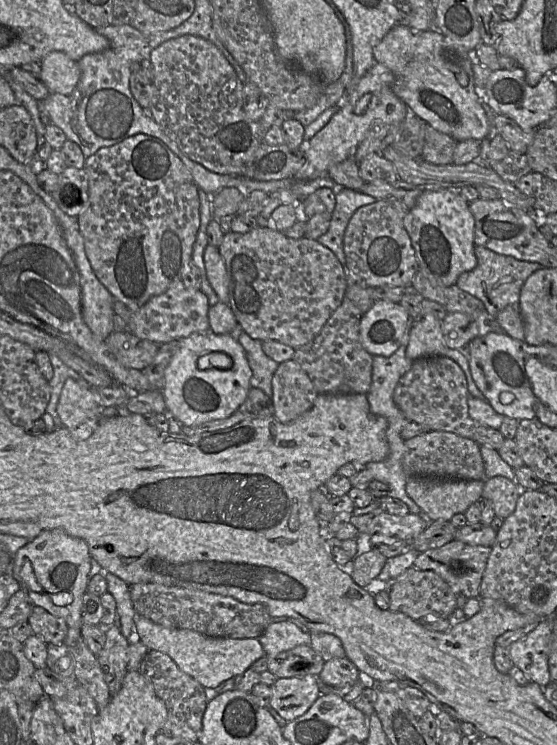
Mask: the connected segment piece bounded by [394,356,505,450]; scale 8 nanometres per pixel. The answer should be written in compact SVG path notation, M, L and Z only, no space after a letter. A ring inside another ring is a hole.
M431 356L414 361L412 368L399 380L394 391L394 402L408 422L415 422L430 431L452 432L459 436L469 438L479 445L485 445L498 450L505 437L497 429L481 425L469 416L468 412L469 390L467 380L461 367L446 356Z

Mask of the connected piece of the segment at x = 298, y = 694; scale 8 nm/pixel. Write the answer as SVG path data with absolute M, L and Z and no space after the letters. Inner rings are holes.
M314 675L278 678L271 686L270 705L290 722L305 714L318 697L318 677Z

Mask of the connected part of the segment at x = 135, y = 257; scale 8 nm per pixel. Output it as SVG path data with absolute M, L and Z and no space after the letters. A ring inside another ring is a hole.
M143 133L128 137L115 145L100 148L86 159L84 168L88 174L89 197L77 219L84 239L86 255L95 275L112 296L124 303L131 312L136 311L151 297L164 293L174 280L181 279L183 271L192 259L193 247L200 227L199 188L189 169L162 140Z

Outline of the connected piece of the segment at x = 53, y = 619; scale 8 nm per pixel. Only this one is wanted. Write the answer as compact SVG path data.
M34 606L28 623L34 634L46 644L64 643L69 628L64 619L52 615L40 606Z

